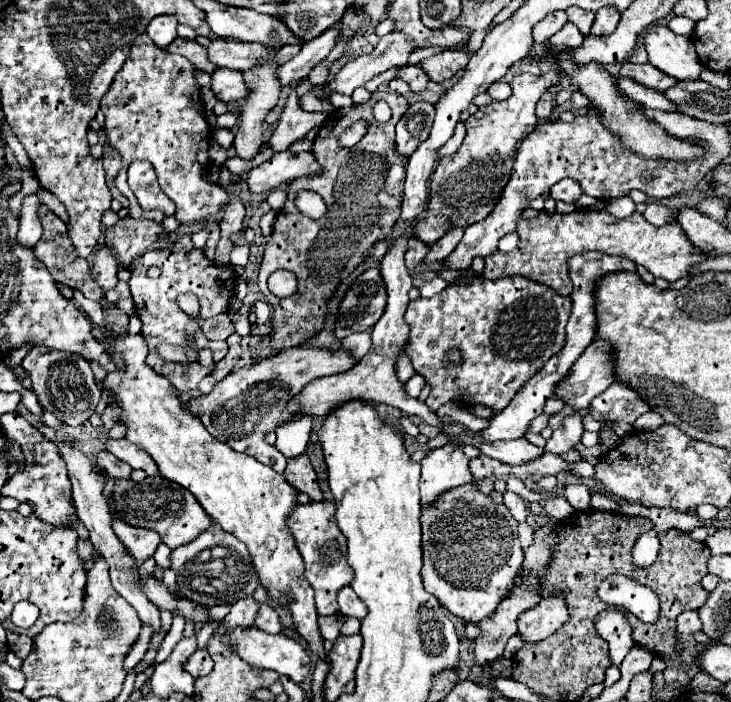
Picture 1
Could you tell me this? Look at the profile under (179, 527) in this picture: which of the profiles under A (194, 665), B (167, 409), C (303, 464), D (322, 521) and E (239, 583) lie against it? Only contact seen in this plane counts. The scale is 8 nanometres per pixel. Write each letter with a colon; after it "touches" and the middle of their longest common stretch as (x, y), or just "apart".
A: apart
B: touches (188, 492)
C: apart
D: apart
E: touches (193, 539)

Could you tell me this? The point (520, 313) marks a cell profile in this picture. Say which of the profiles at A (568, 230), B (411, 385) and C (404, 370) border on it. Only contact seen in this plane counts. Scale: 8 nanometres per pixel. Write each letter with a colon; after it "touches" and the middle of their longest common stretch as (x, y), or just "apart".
A: touches (530, 279)
B: touches (423, 376)
C: touches (410, 361)

